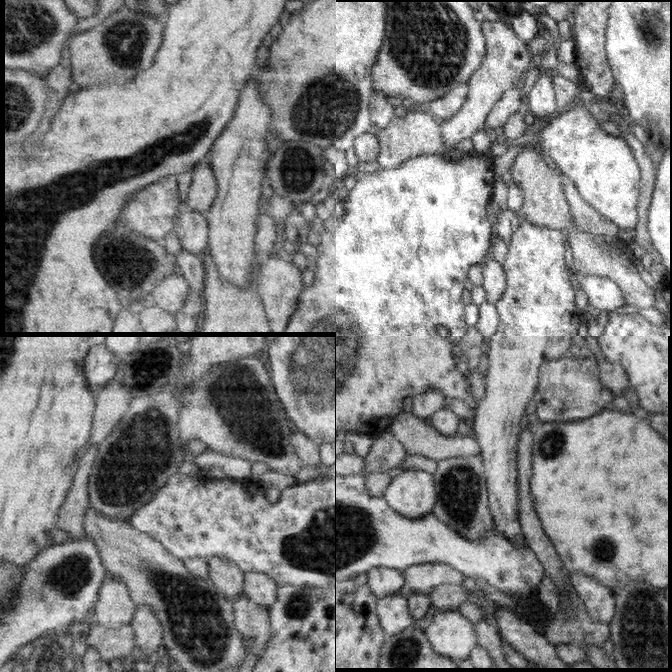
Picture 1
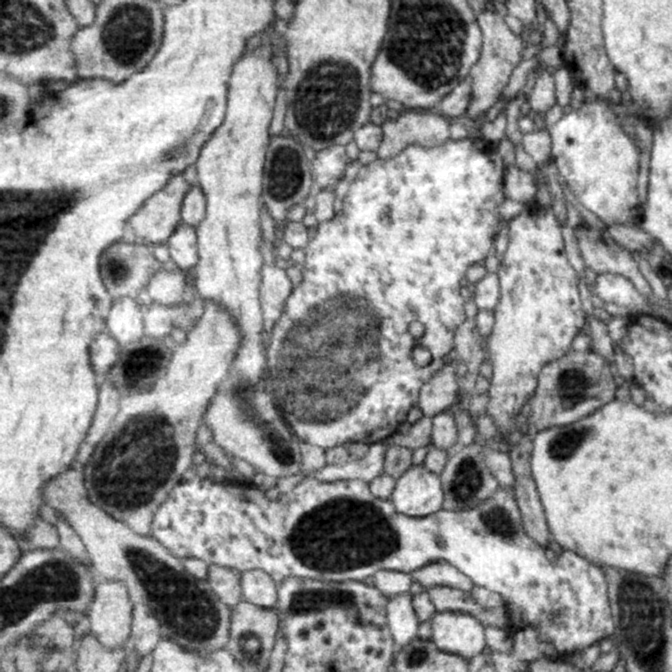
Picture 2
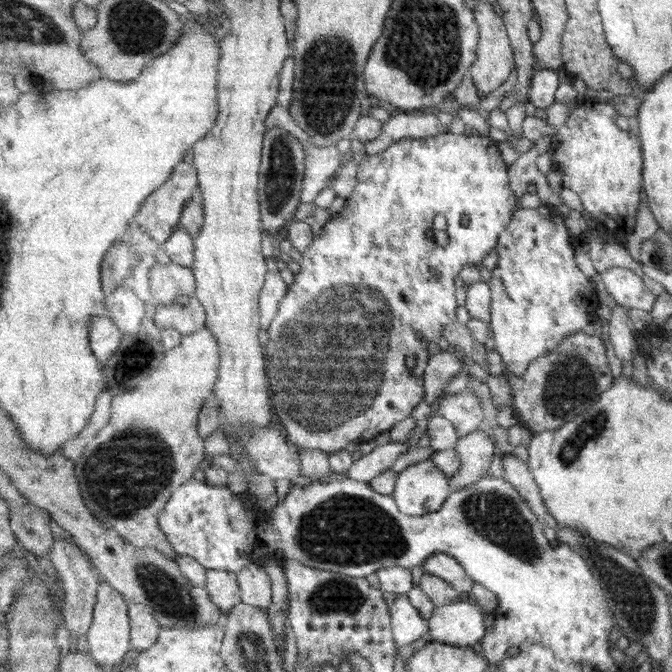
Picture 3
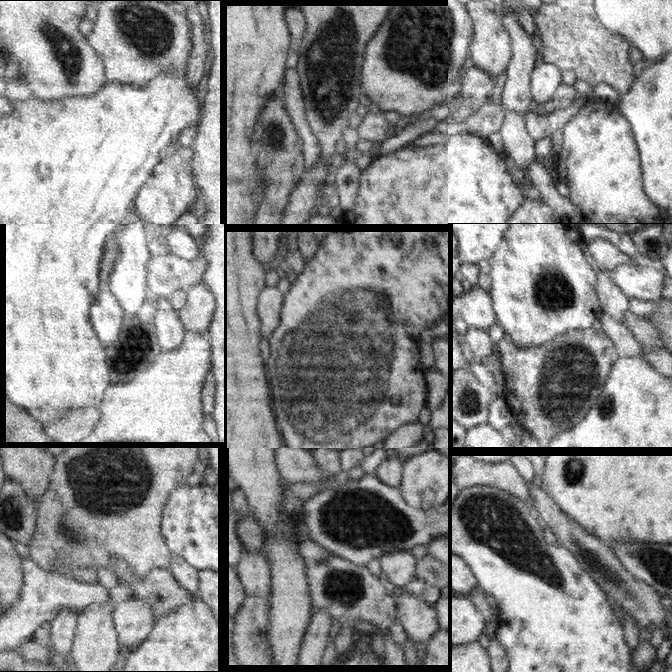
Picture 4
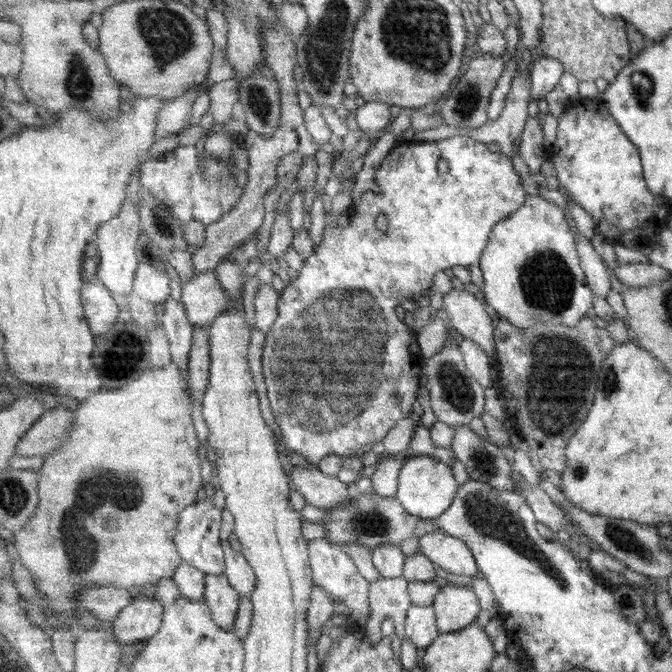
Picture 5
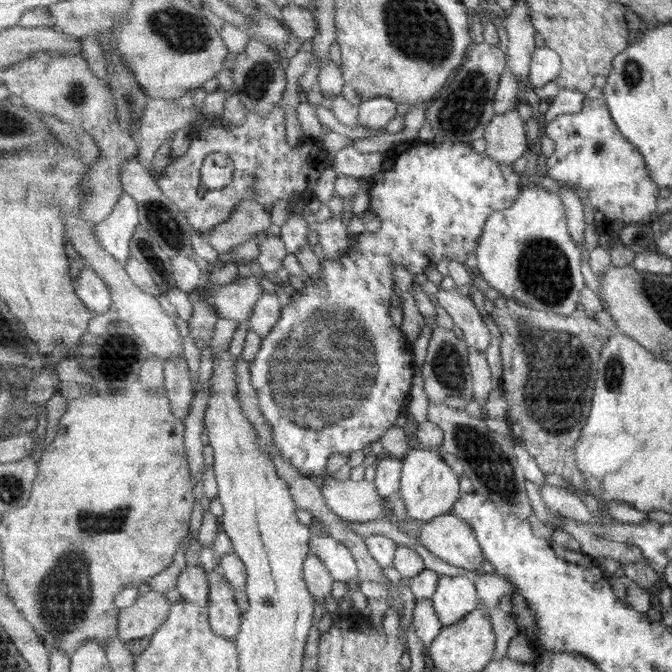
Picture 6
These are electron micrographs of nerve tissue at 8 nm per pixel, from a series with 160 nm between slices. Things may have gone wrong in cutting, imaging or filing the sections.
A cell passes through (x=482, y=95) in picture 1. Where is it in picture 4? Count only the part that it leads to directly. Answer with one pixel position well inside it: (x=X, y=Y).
(x=492, y=51)

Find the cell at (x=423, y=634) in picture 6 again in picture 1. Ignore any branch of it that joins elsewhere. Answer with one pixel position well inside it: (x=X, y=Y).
(x=395, y=614)

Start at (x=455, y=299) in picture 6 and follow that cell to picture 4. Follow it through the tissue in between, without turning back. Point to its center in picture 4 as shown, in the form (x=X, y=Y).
(x=476, y=307)

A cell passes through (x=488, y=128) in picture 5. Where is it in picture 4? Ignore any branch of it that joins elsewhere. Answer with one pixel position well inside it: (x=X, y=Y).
(x=519, y=87)

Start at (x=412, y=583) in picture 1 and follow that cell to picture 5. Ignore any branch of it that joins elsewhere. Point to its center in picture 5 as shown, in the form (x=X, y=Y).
(x=452, y=554)

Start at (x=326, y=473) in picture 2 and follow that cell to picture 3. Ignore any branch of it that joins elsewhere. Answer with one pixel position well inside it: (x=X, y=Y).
(x=367, y=469)

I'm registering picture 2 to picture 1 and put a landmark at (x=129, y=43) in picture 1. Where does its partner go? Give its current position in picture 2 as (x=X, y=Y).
(x=125, y=47)

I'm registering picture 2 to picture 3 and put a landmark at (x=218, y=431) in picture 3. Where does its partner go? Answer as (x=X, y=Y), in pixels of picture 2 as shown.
(x=218, y=431)

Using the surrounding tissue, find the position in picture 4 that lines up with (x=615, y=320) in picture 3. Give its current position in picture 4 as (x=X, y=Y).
(x=619, y=318)

